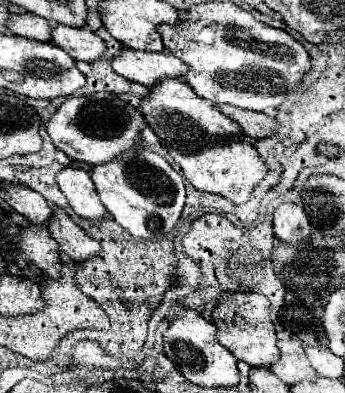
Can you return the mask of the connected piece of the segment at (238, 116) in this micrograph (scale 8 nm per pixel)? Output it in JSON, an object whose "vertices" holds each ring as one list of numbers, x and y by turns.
{"vertices":[[215,104,215,108,223,112,227,118,231,118,251,138,257,138,257,140,267,138,277,130,277,122,271,116,265,116,261,112,243,110,243,108,229,106,229,104]]}

